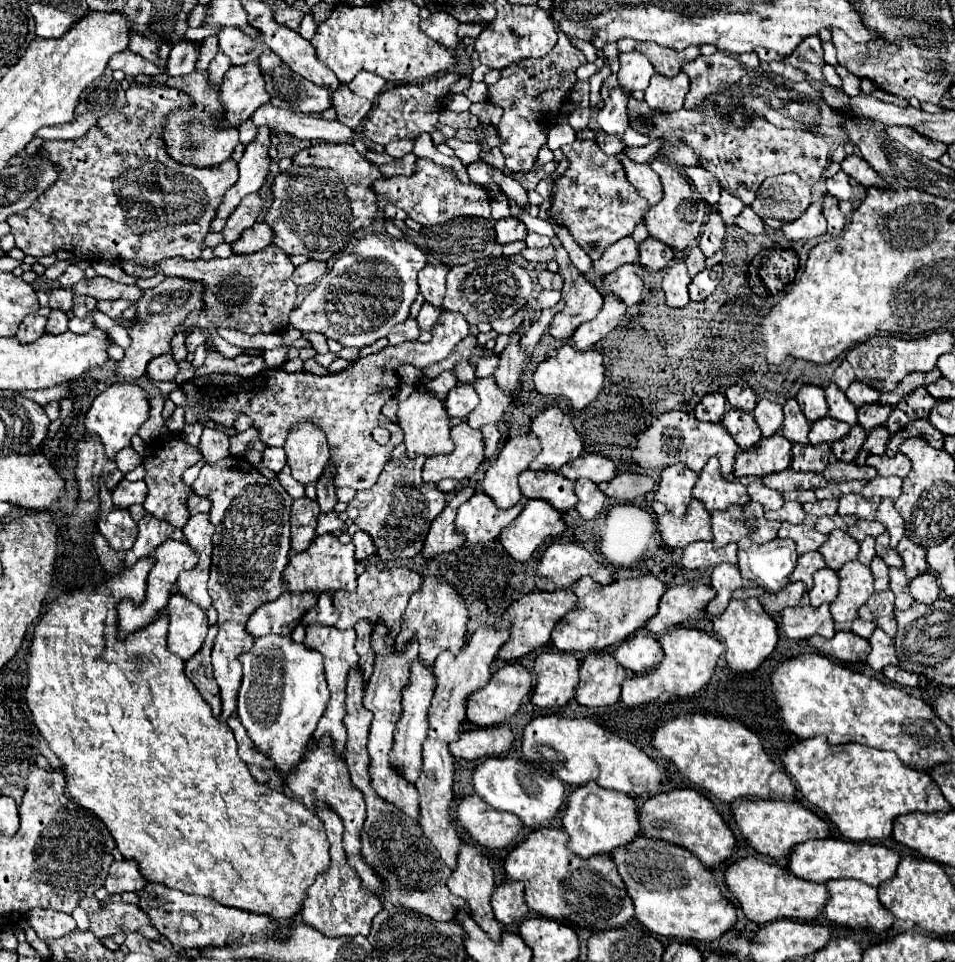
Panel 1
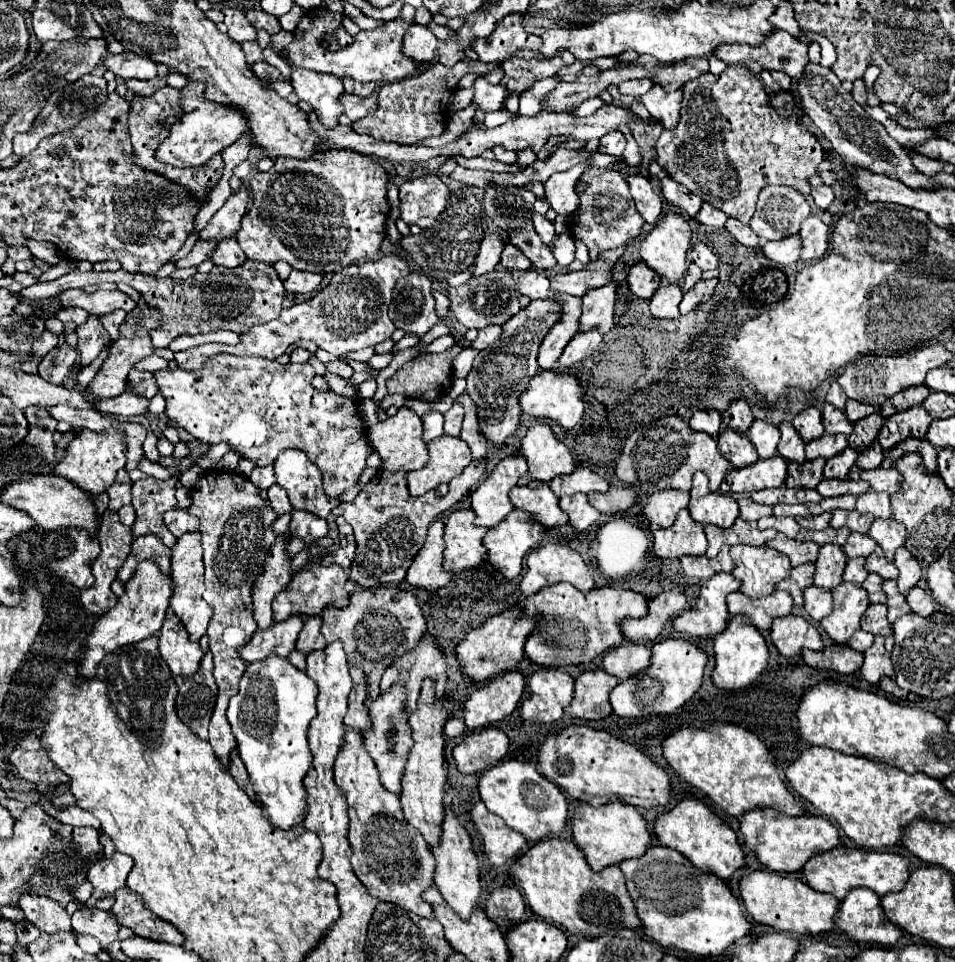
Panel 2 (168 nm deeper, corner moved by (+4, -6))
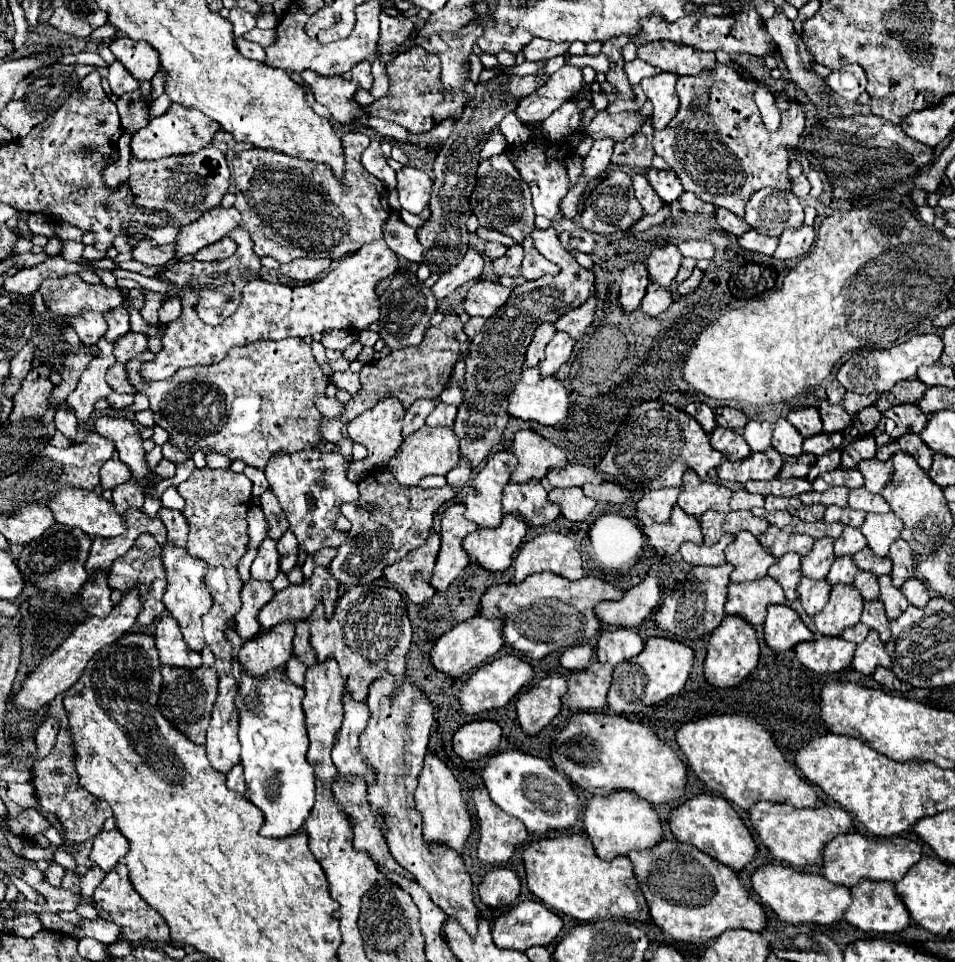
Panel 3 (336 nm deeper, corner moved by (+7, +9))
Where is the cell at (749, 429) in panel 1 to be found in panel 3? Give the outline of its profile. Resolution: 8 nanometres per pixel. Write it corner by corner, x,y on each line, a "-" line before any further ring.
715,428
711,432
711,446
715,450
719,450
727,460
737,462
737,460
745,460
751,450
747,446
747,442
743,440
743,436
737,430
729,430
729,428

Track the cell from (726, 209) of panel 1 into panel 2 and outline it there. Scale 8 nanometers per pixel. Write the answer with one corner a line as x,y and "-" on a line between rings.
704,203
702,205
702,211
694,219
700,221
702,225
710,225
710,227
716,227
716,229
724,229
724,223
726,223
728,215
724,211
718,211
710,203

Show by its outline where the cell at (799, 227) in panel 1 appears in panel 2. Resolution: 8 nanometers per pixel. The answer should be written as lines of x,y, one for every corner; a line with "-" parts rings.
790,235
786,239
778,239
778,241
768,241
762,247
762,253
772,259
778,265
790,265
794,261
800,259
802,253
802,239
800,235

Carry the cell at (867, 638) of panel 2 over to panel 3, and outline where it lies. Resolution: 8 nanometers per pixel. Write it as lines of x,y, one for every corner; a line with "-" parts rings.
857,624
857,626
847,628
847,630
841,634
841,638
843,638
843,640
849,640
849,642
855,642
855,644
861,644
861,642
867,638
867,634
869,634
869,628
867,628
865,624

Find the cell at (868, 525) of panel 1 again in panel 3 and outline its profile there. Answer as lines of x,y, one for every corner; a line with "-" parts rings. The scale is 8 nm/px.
845,528
841,538
835,540
835,556
853,556
859,550
863,550
867,542
863,540
863,534
859,528

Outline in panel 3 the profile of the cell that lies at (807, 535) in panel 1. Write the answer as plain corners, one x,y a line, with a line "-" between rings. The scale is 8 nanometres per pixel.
769,526
767,534
759,536
759,544
775,558
787,554
787,552
797,552
799,556
805,556
813,548
811,536
801,536
801,534
791,534
787,530

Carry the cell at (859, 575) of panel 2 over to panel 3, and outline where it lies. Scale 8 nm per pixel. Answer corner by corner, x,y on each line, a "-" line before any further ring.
841,556
833,562
833,566
829,568
829,574
827,574
827,582
831,586
835,584
851,584
855,580
855,574
857,574
857,568
855,568
855,562
851,556

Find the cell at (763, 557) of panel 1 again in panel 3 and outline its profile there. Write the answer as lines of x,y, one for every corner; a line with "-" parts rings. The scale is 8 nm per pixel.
739,532
735,542
725,548
727,562
733,564
731,582
745,582
745,580
759,580
767,576
767,568
775,562
775,556
763,552
759,542
751,532

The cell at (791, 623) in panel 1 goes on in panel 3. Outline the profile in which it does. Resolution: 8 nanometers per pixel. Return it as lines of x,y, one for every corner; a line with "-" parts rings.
781,604
767,608
763,638
771,650
785,652
797,646
799,642
811,642
813,632
803,624
803,620
793,608

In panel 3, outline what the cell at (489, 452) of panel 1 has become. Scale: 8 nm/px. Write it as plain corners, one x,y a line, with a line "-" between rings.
375,470
367,474
359,482
359,492
363,500
375,504
379,512
363,516
363,512
359,512
355,504
343,504
341,508
341,514
353,524
349,534
351,542
337,548
337,556
329,564
329,572
343,588
351,588
365,582
371,584
383,574
383,568
403,560
411,550
419,548
431,534
433,514
455,496
455,490
451,486
403,488
401,484
397,484
395,476
391,476
389,470

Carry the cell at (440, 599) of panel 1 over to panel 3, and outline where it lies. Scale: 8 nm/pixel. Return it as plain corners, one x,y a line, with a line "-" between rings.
383,674
375,684
371,684
369,688
369,698
367,698
367,708
369,708
369,722
367,728
361,734
361,756
365,760
365,764
373,766
377,770
377,782
367,790
369,792
369,804
371,810
383,816
383,836
385,842
389,846
391,856
409,872
413,874
413,878
429,892
431,900
451,918
455,918
471,936
475,936
477,932
477,916
479,916
479,908
473,902
473,894
471,894
471,878
463,866
461,856
451,850
445,844
433,844
433,842
425,842
423,838
423,830
421,830
421,816
415,810
415,788
417,788
417,774
423,768
423,756
427,754
427,742
429,742
429,730
433,726
433,706
429,704
429,700
409,682
405,680
399,696
395,696
395,700
387,698
387,694
393,690
393,680
391,676

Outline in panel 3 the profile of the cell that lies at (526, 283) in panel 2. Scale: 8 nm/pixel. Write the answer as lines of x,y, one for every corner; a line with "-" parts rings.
511,246
511,248
507,248
505,256
493,260
493,272
497,276
519,276
521,262
523,262
523,248

